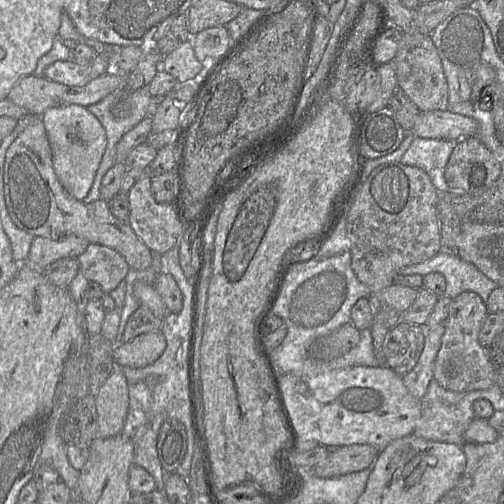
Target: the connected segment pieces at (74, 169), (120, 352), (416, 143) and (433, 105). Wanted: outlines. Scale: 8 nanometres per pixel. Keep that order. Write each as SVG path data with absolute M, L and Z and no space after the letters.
M77 104L48 108L42 120L52 150L54 172L62 186L82 201L89 193L107 146L106 132L87 107Z
M162 331L141 334L129 342L114 344L114 362L131 368L143 368L159 359L166 345Z
M415 137L401 159L407 166L426 172L439 193L451 190L446 184L445 168L456 142Z
M403 34L397 53L392 60L398 86L417 106L420 112L447 110L448 85L443 73L442 63L429 34Z

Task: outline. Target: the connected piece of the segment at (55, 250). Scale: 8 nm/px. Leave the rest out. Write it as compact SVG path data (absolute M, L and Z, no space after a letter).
M70 234L60 237L35 237L25 263L35 271L43 271L51 263L81 255L89 242L80 236Z

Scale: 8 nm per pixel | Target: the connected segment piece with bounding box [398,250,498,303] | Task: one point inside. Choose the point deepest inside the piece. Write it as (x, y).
(460, 276)

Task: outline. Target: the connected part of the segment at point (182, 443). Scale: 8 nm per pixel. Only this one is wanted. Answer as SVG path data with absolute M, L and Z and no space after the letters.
M166 419L157 442L158 458L166 473L174 473L181 465L187 450L185 427L176 419Z

